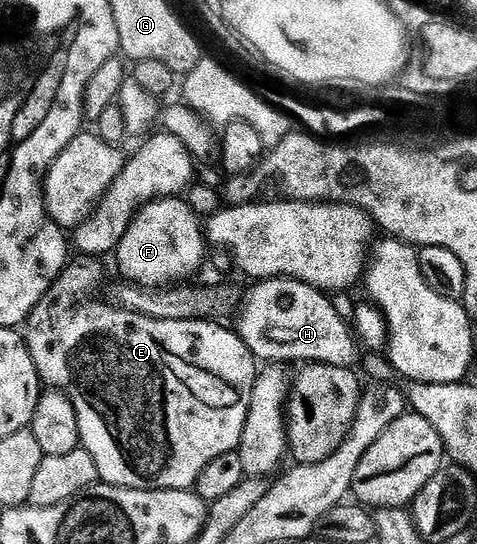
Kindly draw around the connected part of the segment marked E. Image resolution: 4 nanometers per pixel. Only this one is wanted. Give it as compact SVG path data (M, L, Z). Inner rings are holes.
M89 256L79 260L83 261L72 260L68 264L41 304L32 311L25 325L27 349L39 372L40 382L52 390L63 393L73 403L77 415L80 446L89 455L93 455L93 463L97 463L99 481L102 484L116 485L122 489L191 489L197 483L201 471L205 471L205 467L209 467L209 463L213 463L217 455L238 450L255 390L257 360L236 330L231 327L226 329L227 325L218 320L159 321L157 318L147 317L119 305L118 309L115 305L98 305L95 301L83 301L90 293L98 291L99 284L103 281L104 262Z

